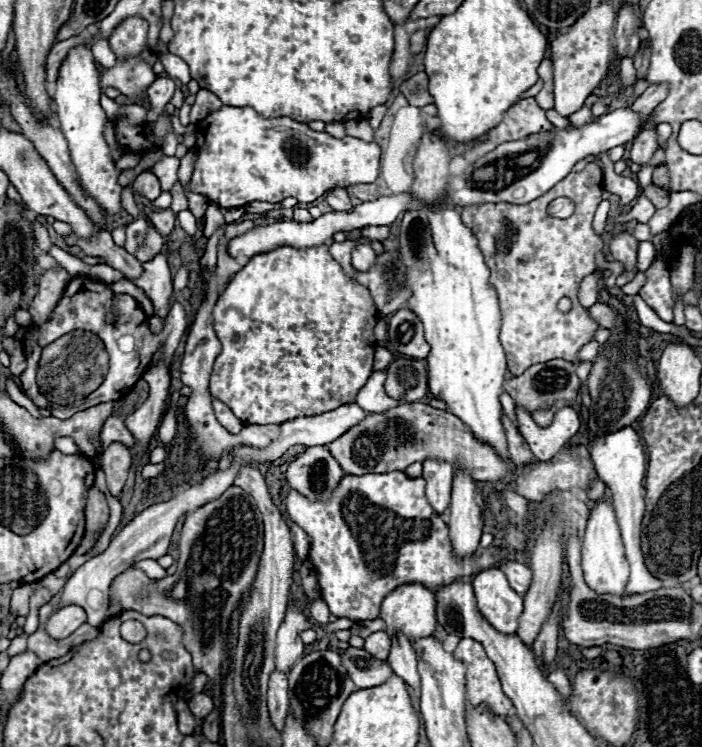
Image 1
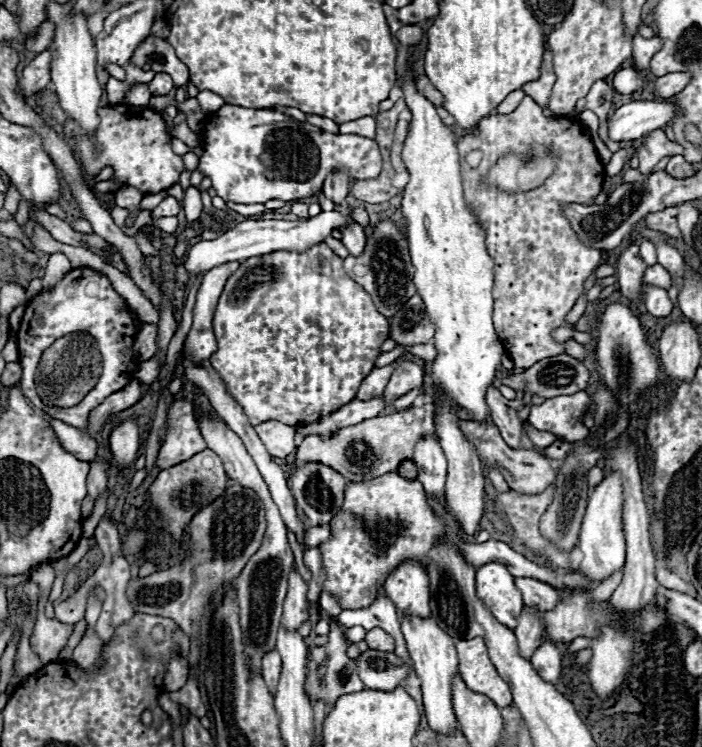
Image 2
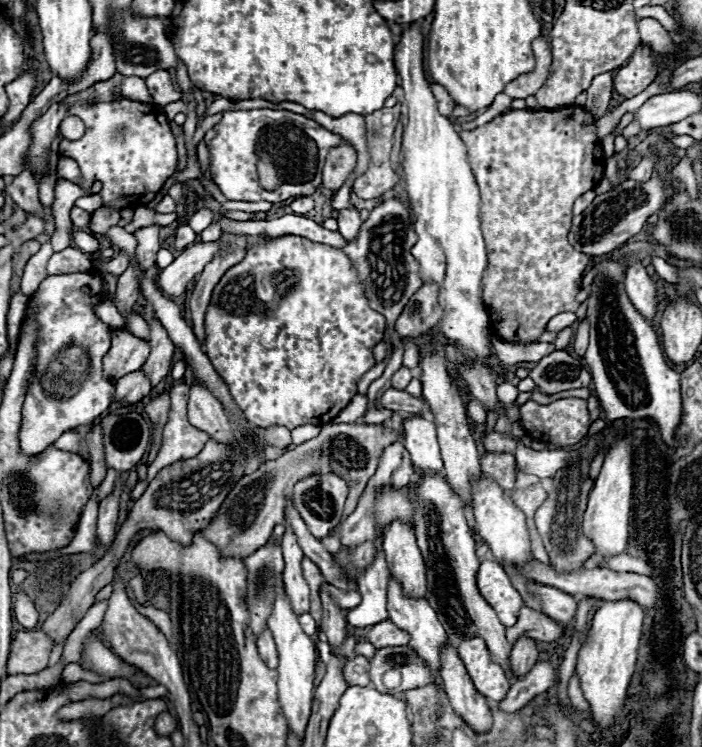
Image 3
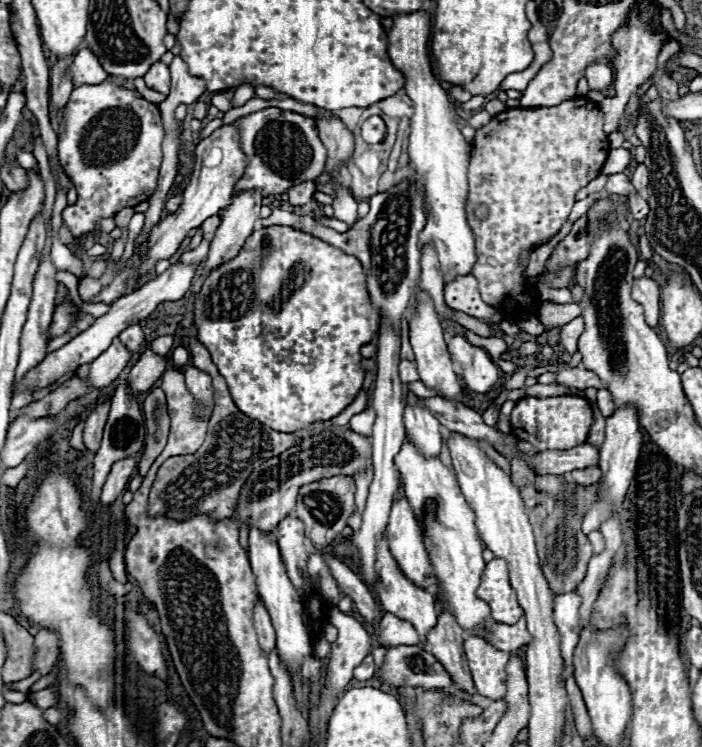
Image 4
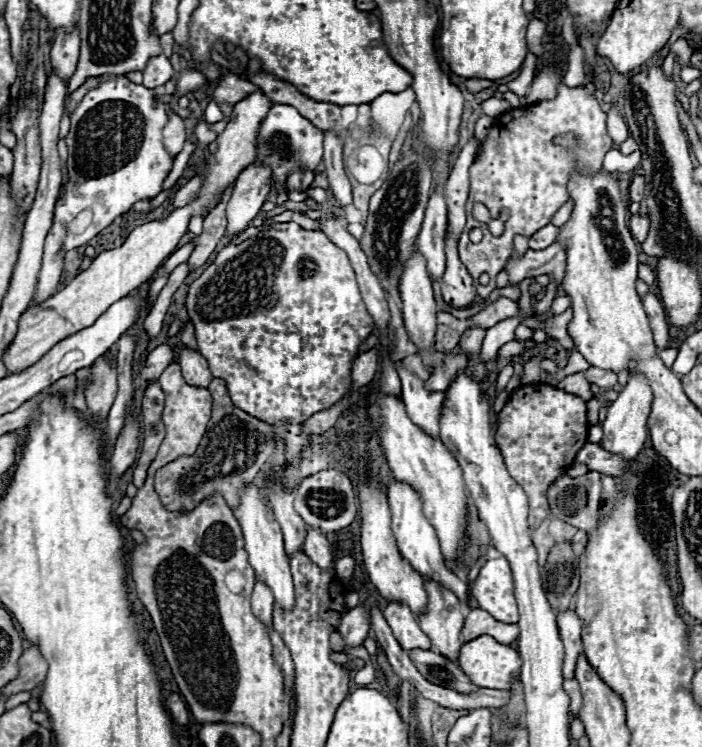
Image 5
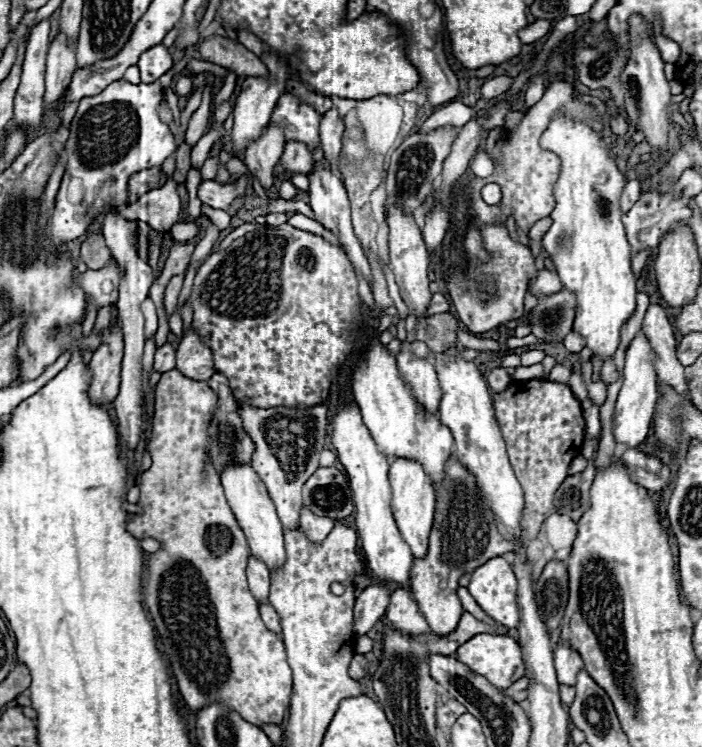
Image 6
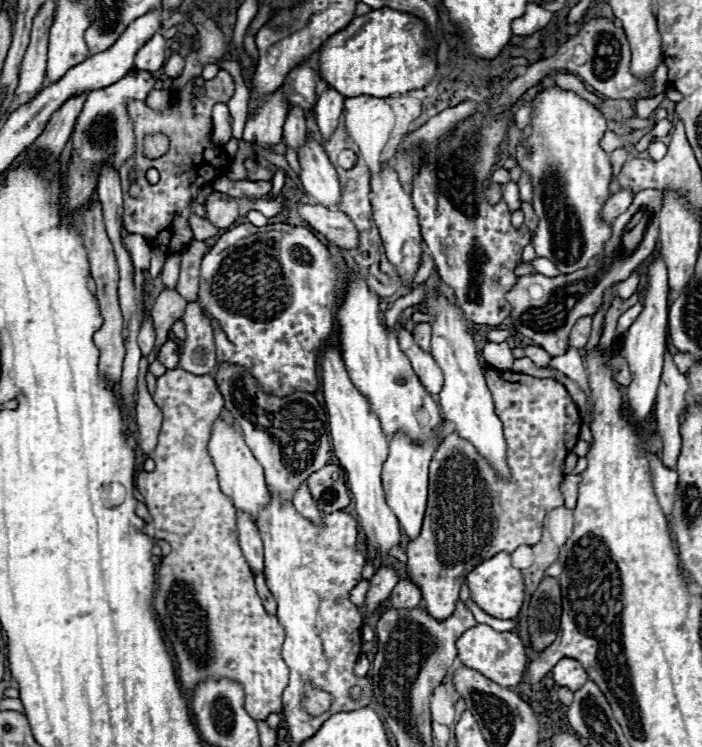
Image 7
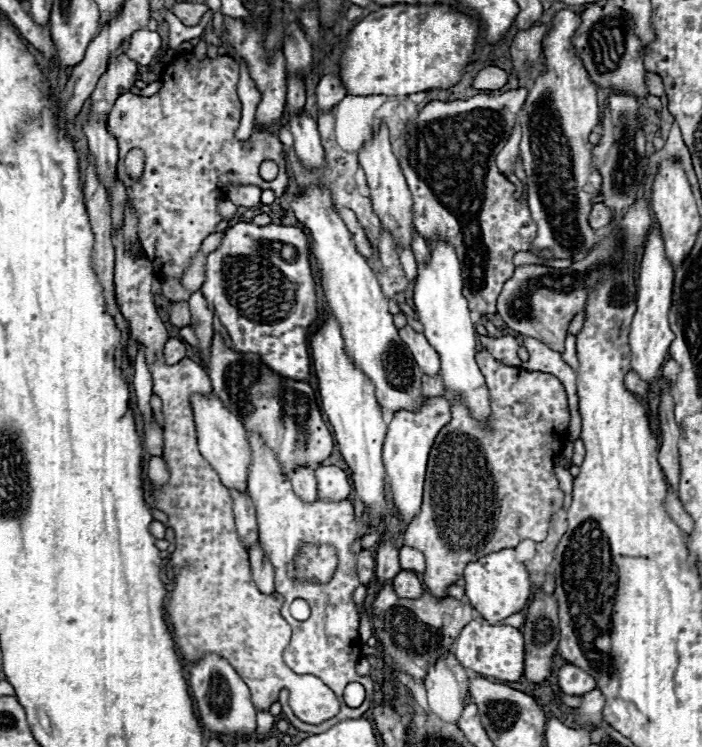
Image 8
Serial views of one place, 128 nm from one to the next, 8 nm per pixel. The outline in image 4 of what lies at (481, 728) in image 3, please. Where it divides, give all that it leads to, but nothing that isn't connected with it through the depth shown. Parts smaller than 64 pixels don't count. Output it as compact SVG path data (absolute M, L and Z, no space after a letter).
M440 608L438 622L426 634L426 642L428 642L428 650L450 672L454 686L458 690L474 694L476 690L472 688L472 676L470 676L466 656L464 656L464 648L462 648L462 642L464 642L462 632L464 630L456 624L452 612L446 612L444 608Z

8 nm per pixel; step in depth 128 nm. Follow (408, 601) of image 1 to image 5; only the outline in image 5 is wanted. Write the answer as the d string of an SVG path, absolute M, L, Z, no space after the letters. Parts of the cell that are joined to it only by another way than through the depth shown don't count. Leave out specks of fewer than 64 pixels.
M390 478L390 482L388 482L388 504L390 504L390 510L392 510L392 530L394 530L400 554L422 576L438 580L440 584L450 588L460 598L462 604L466 604L468 608L474 608L474 604L468 600L468 584L442 564L442 552L440 552L440 546L438 546L438 536L436 536L434 526L426 520L426 516L422 512L422 498L420 498L420 494L410 484Z

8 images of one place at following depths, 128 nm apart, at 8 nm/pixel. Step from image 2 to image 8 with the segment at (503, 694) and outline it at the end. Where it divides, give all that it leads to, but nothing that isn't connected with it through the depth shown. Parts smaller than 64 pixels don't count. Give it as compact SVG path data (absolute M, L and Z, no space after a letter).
M474 618L458 634L454 642L454 654L464 668L470 668L482 676L516 682L524 670L524 636L514 626L504 626L504 624L490 626L484 618Z

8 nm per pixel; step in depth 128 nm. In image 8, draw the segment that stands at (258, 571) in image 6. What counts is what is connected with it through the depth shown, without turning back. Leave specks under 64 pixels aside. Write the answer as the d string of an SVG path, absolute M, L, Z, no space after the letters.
M230 490L234 500L234 514L236 514L236 528L246 548L258 542L258 524L256 524L256 508L248 492Z

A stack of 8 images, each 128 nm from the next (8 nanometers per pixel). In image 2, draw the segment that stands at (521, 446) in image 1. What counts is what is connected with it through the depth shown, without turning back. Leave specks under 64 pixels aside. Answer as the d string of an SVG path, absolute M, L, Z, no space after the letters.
M490 386L486 392L486 404L490 408L490 418L498 426L504 442L510 448L518 448L520 434L522 434L522 420L518 418L517 409L522 406L523 400L516 398L507 400L498 392L498 388Z

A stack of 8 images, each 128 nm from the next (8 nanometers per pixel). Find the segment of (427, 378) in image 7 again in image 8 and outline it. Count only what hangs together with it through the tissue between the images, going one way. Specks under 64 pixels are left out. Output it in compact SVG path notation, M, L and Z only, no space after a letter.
M404 326L404 328L400 328L400 338L410 346L412 356L424 374L434 376L440 372L440 358L420 332L412 330L410 326Z

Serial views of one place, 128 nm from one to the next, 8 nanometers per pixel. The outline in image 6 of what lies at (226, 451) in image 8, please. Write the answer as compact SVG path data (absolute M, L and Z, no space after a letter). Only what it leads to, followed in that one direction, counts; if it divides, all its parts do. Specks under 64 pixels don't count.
M226 464L226 468L220 474L228 504L232 512L236 514L240 528L244 530L250 550L254 556L258 556L262 562L266 562L268 568L280 568L284 564L286 552L284 552L284 536L280 534L280 520L276 516L274 504L266 492L266 486L262 484L258 472L250 464Z

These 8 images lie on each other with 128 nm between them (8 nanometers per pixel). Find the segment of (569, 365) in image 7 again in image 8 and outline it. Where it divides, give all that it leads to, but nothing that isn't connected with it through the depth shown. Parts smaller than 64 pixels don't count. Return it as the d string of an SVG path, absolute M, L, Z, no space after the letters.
M568 332L566 334L566 352L562 354L564 362L568 362L574 370L578 368L578 360L576 360L576 346L574 346L574 336Z

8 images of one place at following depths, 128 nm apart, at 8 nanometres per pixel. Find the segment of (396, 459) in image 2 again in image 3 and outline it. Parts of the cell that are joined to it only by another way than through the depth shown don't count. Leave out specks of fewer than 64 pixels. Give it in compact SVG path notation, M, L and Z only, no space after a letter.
M324 424L320 434L304 444L298 444L298 446L292 446L290 450L286 450L280 458L276 460L268 460L264 464L258 466L256 472L244 476L242 480L238 480L238 484L232 488L232 492L228 494L228 498L224 500L224 504L220 506L218 514L214 516L212 524L208 528L202 530L202 534L220 548L220 552L224 556L240 556L240 558L246 558L250 556L256 548L264 546L274 530L276 524L282 524L284 522L284 514L286 514L286 500L292 498L292 488L298 480L304 480L306 476L312 476L312 474L330 474L334 472L336 476L344 478L350 486L350 496L348 496L348 510L346 514L354 512L356 504L358 504L358 498L360 494L364 492L370 476L376 472L376 466L378 466L378 458L382 454L382 448L396 442L398 440L398 434L394 432L386 432L380 424Z

